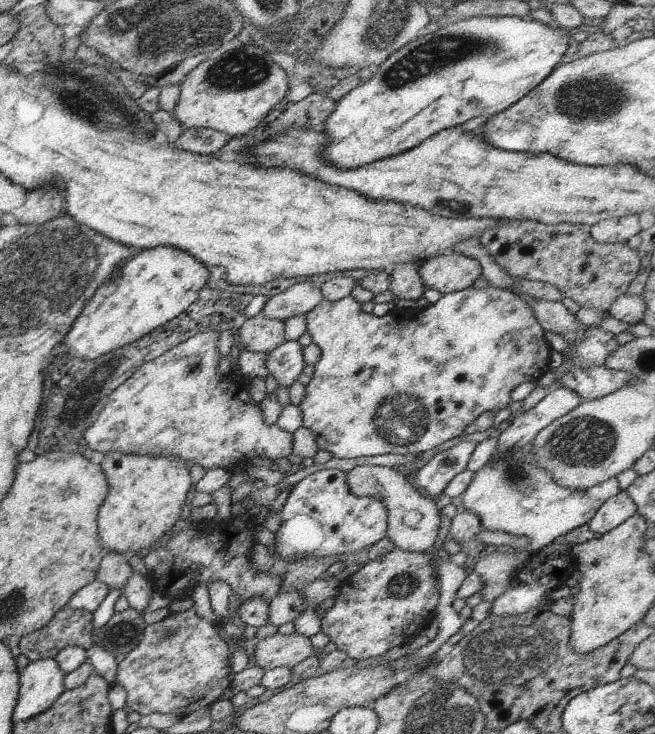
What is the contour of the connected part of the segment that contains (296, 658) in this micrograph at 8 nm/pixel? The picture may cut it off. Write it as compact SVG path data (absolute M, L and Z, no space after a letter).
M277 632L273 636L259 640L254 650L256 664L264 671L276 667L292 669L293 666L314 654L319 652L313 648L311 640L296 632L291 635L282 635Z

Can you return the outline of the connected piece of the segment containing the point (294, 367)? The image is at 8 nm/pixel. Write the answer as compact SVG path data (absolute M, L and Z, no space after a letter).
M298 340L286 341L282 346L267 351L267 376L272 376L280 388L288 388L296 382L305 366L303 347Z

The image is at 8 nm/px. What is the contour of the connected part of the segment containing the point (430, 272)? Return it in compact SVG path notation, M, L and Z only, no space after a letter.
M449 253L448 255L440 255L425 260L419 265L418 272L423 284L427 286L426 288L436 289L440 294L445 295L472 287L474 282L481 277L482 266L480 266L480 262L476 258L470 258L470 256L463 256L458 253Z

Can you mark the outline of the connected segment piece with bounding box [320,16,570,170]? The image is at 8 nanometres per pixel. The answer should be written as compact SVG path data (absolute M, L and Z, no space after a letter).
M509 16L468 18L423 34L396 50L378 65L378 70L366 82L359 83L337 101L336 110L324 122L326 144L320 156L330 166L354 170L356 166L366 166L368 162L410 150L424 138L460 126L472 118L500 114L522 100L562 64L569 35L569 30L562 27L553 27L533 18Z

